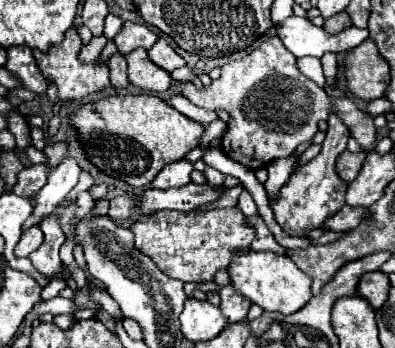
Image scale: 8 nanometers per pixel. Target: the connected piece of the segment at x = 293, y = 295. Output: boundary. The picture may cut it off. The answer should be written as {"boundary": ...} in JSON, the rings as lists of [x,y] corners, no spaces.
{"boundary":[[[246,252],[238,254],[232,264],[228,266],[230,284],[252,304],[258,304],[262,310],[268,312],[282,312],[292,314],[300,310],[310,298],[310,278],[292,262],[290,256],[282,256],[276,252]]]}

